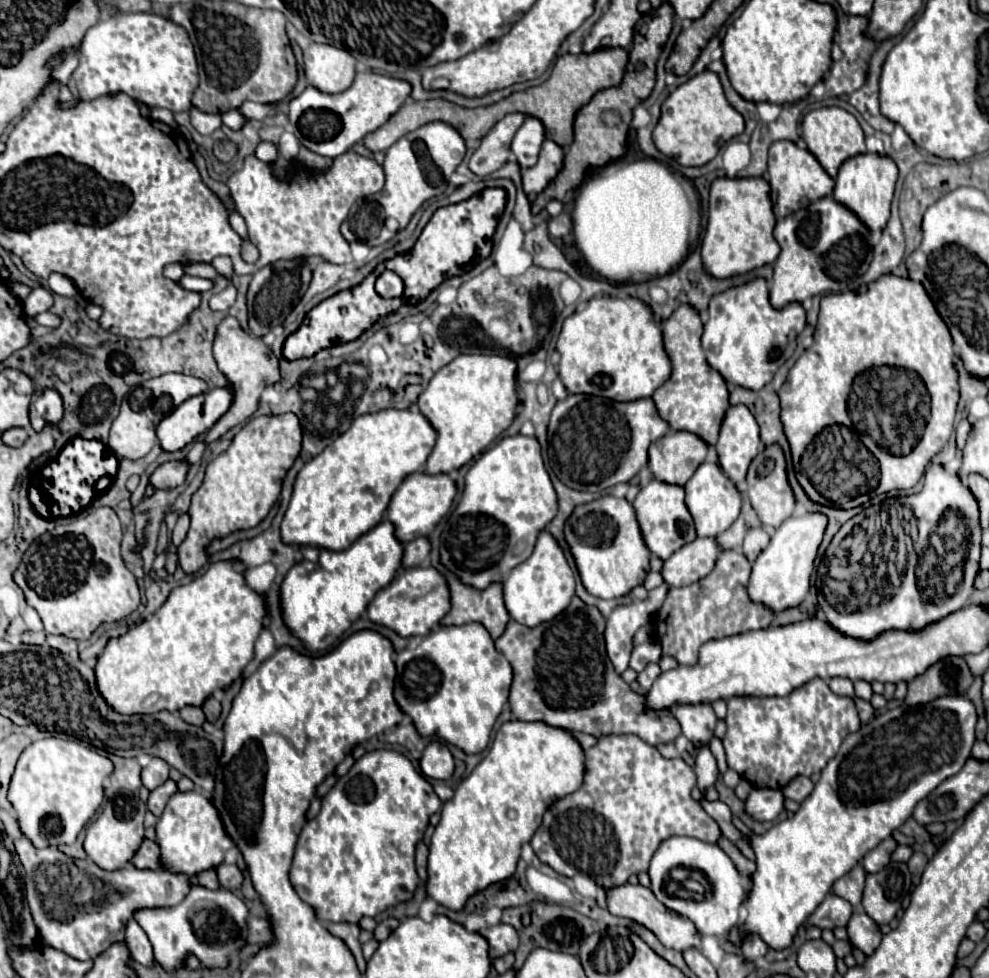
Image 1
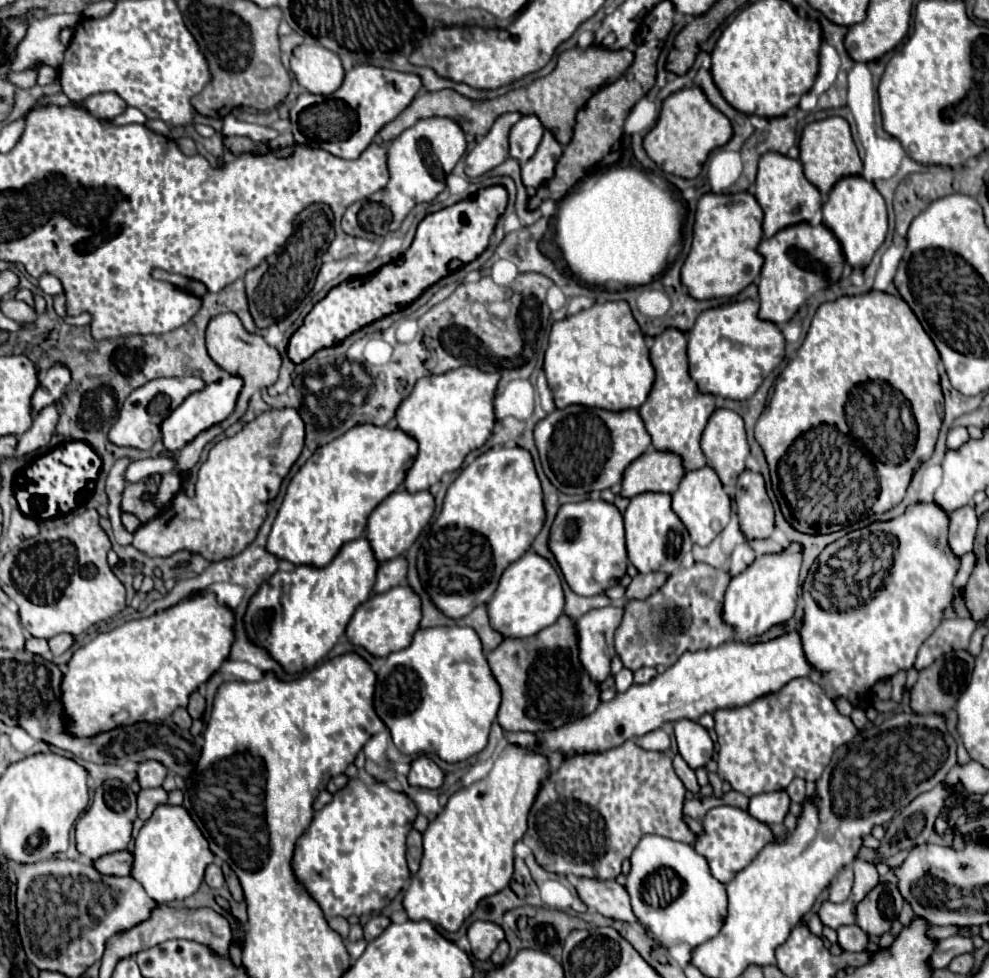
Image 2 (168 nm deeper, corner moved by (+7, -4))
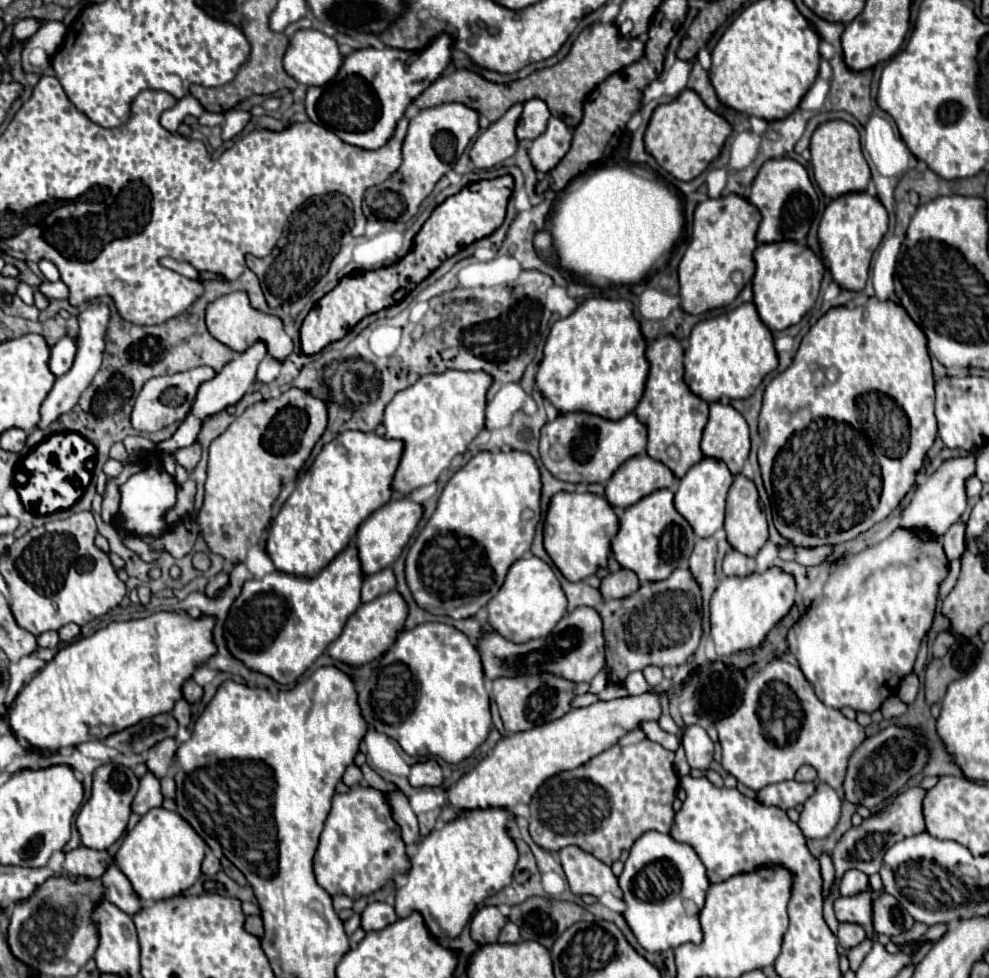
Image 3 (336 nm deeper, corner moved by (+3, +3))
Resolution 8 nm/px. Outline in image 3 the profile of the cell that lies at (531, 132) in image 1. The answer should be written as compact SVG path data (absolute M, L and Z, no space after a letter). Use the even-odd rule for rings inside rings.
M533 98L533 100L525 102L521 120L517 124L517 138L519 140L535 140L539 134L543 134L549 118L551 118L551 114L543 100Z

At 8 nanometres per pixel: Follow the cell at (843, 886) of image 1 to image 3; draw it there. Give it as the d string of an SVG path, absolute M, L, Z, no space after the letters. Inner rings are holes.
M859 870L845 872L841 880L841 896L855 896L869 890L869 876Z

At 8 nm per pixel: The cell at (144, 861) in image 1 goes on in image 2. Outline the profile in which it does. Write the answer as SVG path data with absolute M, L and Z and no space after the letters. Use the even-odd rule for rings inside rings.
M129 851L111 853L111 855L105 855L99 861L95 861L95 867L105 875L129 875L131 865L133 865L133 857Z

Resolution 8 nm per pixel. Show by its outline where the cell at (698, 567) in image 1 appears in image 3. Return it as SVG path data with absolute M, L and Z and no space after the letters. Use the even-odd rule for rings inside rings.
M617 570L601 580L599 592L603 598L625 598L631 596L641 586L639 578L631 570Z

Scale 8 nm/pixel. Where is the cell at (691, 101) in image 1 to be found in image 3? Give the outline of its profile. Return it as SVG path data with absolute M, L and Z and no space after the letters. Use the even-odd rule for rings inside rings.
M683 90L673 102L655 108L645 132L645 150L665 172L677 180L689 182L697 178L711 164L711 160L721 154L729 134L731 124L725 118L711 112L693 90Z

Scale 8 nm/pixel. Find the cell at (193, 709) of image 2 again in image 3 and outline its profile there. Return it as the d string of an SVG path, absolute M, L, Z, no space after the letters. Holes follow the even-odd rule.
M189 678L189 680L183 684L183 698L185 698L189 704L193 704L193 702L201 700L201 696L203 696L203 688L201 688L199 684L195 684L195 680Z

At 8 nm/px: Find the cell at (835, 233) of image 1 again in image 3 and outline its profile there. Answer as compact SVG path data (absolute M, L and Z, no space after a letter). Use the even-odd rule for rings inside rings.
M775 242L759 244L753 254L755 276L753 276L753 304L759 312L761 322L769 330L785 330L797 322L813 308L819 284L823 278L823 262L807 248L795 242Z

